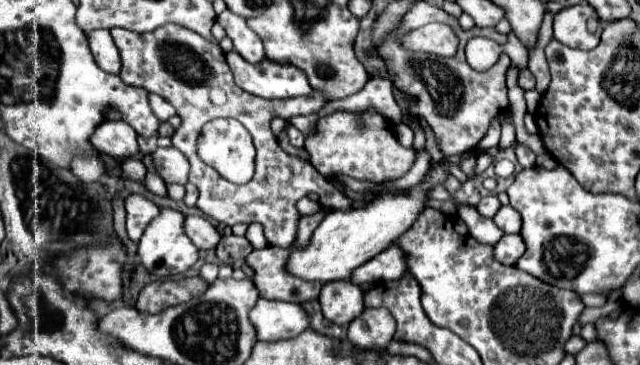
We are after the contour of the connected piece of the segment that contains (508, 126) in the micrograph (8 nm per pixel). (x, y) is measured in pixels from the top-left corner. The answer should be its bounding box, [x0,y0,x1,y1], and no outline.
[499,113,516,150]

